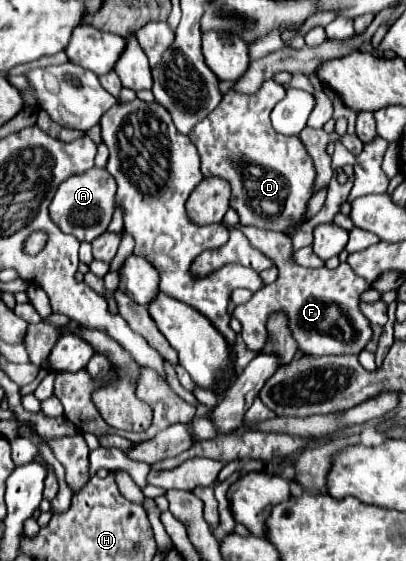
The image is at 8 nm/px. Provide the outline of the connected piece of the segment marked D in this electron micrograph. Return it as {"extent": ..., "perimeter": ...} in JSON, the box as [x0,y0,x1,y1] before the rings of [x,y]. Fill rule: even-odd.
{"extent":[189,80,315,232],"perimeter":[[[273,80],[263,82],[255,94],[229,90],[215,112],[189,136],[199,150],[203,176],[217,176],[231,184],[229,206],[239,214],[239,222],[279,232],[301,226],[315,186],[315,166],[299,136],[283,136],[271,126],[269,112],[283,96],[285,88]]]}

